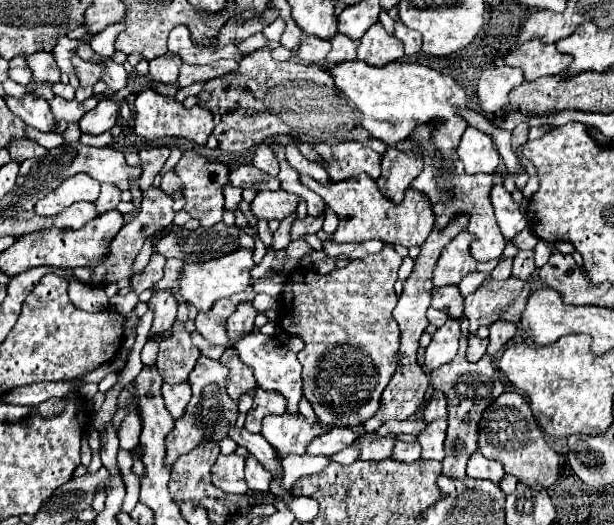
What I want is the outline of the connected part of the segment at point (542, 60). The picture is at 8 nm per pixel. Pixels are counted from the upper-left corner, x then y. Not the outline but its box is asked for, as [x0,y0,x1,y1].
[505,40,573,82]

